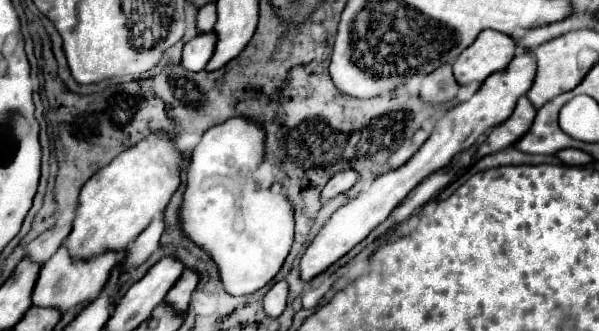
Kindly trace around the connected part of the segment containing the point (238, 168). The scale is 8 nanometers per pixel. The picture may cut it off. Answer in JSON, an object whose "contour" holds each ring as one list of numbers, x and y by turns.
{"contour":[[232,117,232,119,220,123,220,125,208,129,208,131,204,133,202,141,194,147,192,159,190,159,190,165,188,165,188,189,186,189,186,193,184,193,184,203,182,203,182,209,180,209,180,221,182,221,184,233,186,233,198,247,202,247,202,249,214,259,214,263,216,263,218,269,220,269,222,287,224,287,230,295,248,295,248,293,254,293,254,291,262,289,262,287,280,271,284,259,286,259,288,253,290,253,292,239,294,239,294,205,292,205,292,201,288,199,288,195,286,195,284,191,274,193,274,191,270,191,270,187,268,187,268,189,260,189,258,181,250,175,252,171,256,171,256,169,264,163,264,157,266,157,266,151,264,151,264,147,266,147,266,137,264,137,264,133,266,133,264,127,262,127,256,119,250,119,250,117]]}

